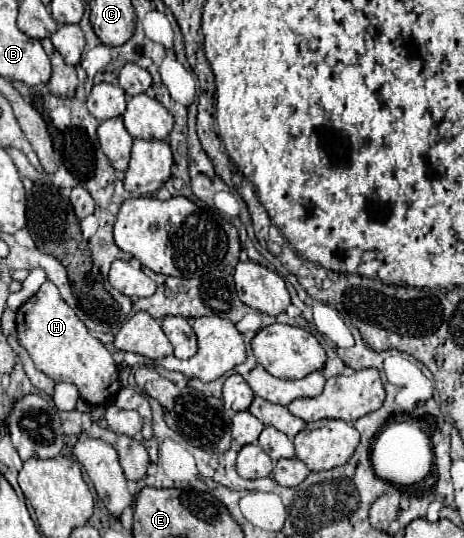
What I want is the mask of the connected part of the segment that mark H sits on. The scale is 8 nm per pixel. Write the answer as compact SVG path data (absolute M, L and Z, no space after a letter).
M45 282L17 310L17 340L31 354L35 366L55 382L71 382L79 388L85 402L93 406L105 404L121 390L119 368L109 350L87 332L87 326L77 318L73 308L65 304L55 284Z

